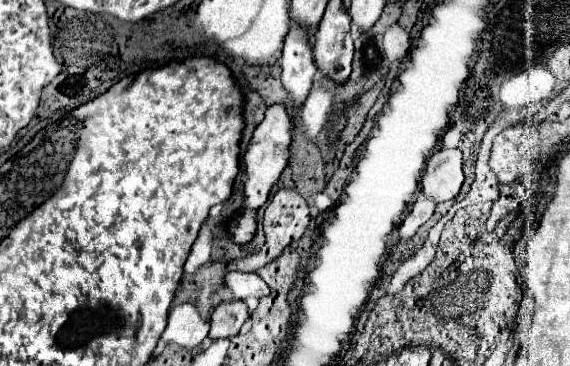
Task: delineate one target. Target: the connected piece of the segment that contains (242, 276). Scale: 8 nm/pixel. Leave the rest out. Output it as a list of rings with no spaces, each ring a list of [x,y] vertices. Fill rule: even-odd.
[[[227,273],[225,275],[225,285],[233,291],[235,299],[249,299],[249,297],[265,297],[271,293],[269,285],[255,273]]]

